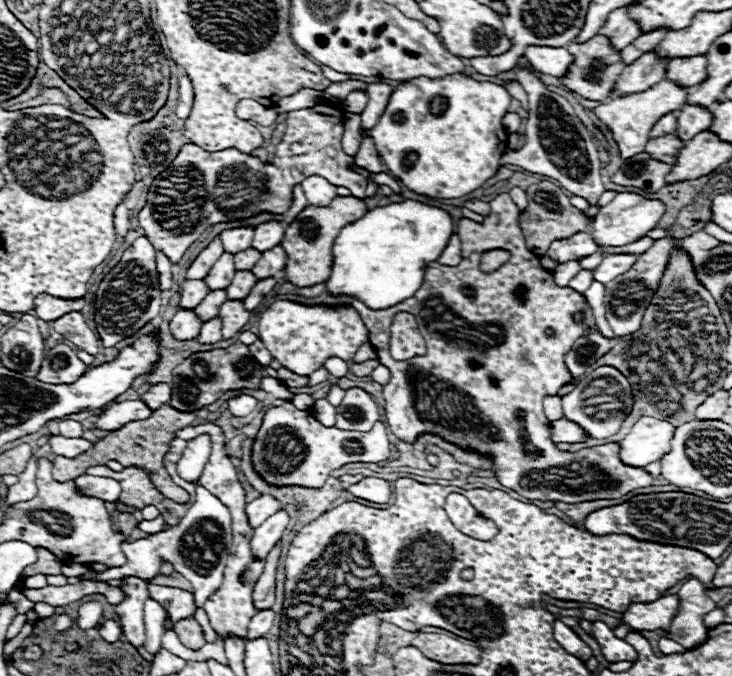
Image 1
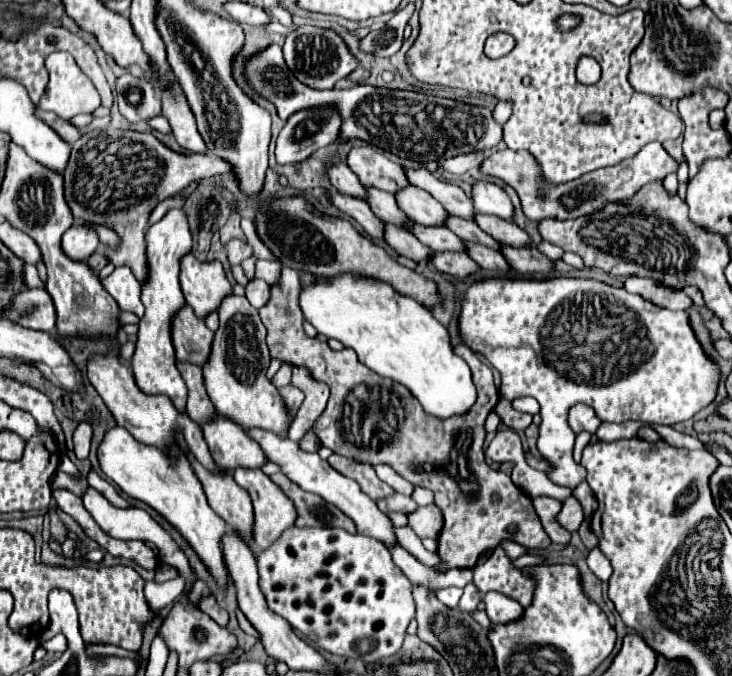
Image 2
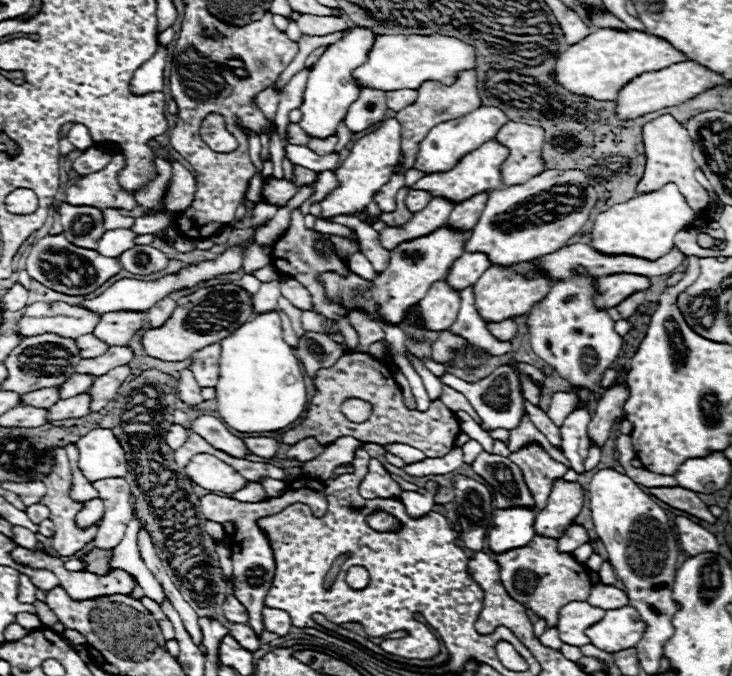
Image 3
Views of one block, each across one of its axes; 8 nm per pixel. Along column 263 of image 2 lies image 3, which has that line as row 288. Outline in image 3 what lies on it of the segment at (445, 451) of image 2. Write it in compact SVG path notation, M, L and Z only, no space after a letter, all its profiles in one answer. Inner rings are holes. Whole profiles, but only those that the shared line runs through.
M294 210L294 212L292 212L290 228L288 228L288 230L284 232L284 236L274 244L274 250L272 250L270 260L272 260L272 264L276 266L276 270L278 270L280 274L298 280L302 286L306 286L306 288L310 290L314 306L316 306L326 318L338 320L338 318L344 316L344 310L342 310L342 306L338 306L338 304L328 304L328 302L324 300L324 290L322 290L322 284L316 282L316 276L318 276L320 272L326 272L326 270L336 270L336 272L344 274L344 272L348 270L348 264L342 262L342 260L340 260L338 256L334 256L334 254L328 256L328 258L318 256L318 254L314 252L314 238L316 238L316 234L318 234L318 232L314 232L314 230L306 230L306 226L304 226L304 216L300 214L300 210Z

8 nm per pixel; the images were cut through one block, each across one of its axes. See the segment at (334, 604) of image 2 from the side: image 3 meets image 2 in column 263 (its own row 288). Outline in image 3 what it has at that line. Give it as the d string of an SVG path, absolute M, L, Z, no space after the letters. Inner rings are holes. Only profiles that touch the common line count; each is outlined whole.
M576 278L558 282L550 288L550 292L534 306L528 314L528 334L534 352L552 368L558 370L560 376L570 380L574 386L580 386L592 394L592 390L600 388L598 380L604 370L616 360L622 338L614 332L614 320L606 310L596 310L592 304L592 282L596 278ZM566 296L574 296L572 302L564 302Z

